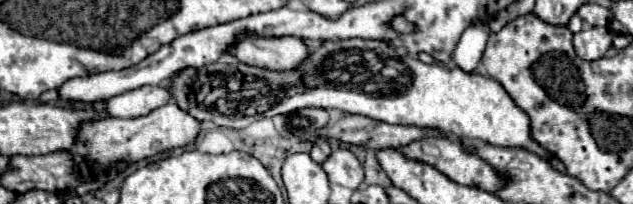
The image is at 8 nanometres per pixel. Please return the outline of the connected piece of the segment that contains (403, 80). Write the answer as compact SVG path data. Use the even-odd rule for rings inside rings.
M345 39L345 41L323 41L319 49L311 51L309 57L297 65L295 69L289 69L289 71L269 71L269 69L261 69L261 67L251 67L251 65L245 65L245 63L231 63L231 65L223 65L223 63L213 63L213 65L205 65L201 69L185 69L181 73L177 73L173 77L173 83L171 83L171 91L177 99L177 105L185 111L189 111L195 119L199 121L213 121L217 125L223 125L223 127L231 127L231 129L241 129L241 127L247 127L249 123L253 121L259 121L261 117L273 117L273 115L281 115L281 113L293 113L293 111L299 111L299 109L305 109L305 107L323 107L323 109L341 109L345 113L355 113L355 115L365 115L365 117L371 117L371 119L377 119L377 121L385 121L385 123L397 123L397 125L415 125L415 127L421 127L421 129L439 129L441 133L449 133L449 135L455 135L455 137L461 137L461 139L481 139L489 145L497 145L497 147L521 147L521 149L527 149L535 155L539 155L541 159L551 159L551 155L547 153L545 155L545 149L531 137L529 133L529 117L513 103L513 99L507 95L507 91L495 81L495 79L487 79L483 75L469 75L465 71L461 71L459 67L455 69L447 69L443 65L425 65L421 63L419 59L415 57L409 57L409 55L399 55L389 43L385 41L365 41L365 39ZM399 65L401 65L401 73L395 73L391 77L389 69L397 69L399 71Z

